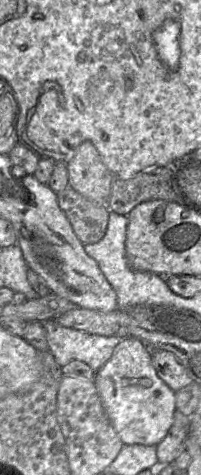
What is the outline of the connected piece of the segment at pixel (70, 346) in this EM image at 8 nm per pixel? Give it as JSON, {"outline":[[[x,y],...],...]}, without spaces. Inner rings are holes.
{"outline":[[[55,320],[44,321],[43,326],[48,351],[61,367],[72,360],[80,360],[96,372],[110,359],[114,348],[123,339],[63,327]]]}

